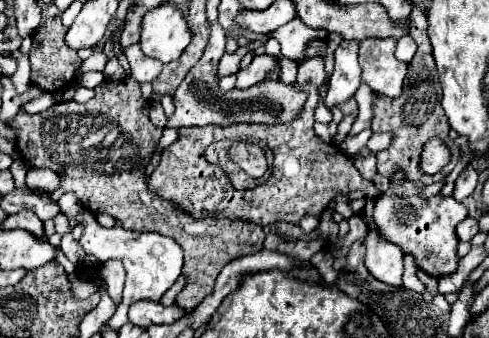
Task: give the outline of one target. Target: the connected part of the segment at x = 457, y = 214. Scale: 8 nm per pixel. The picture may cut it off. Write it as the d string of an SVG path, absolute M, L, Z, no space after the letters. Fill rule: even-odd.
M397 170L403 176L401 184L389 184L387 192L375 198L373 220L375 228L387 242L397 244L405 254L411 254L421 270L431 276L445 276L457 268L457 236L455 226L467 216L467 208L453 196L435 194L427 200L419 196L425 188L405 176L405 170Z

